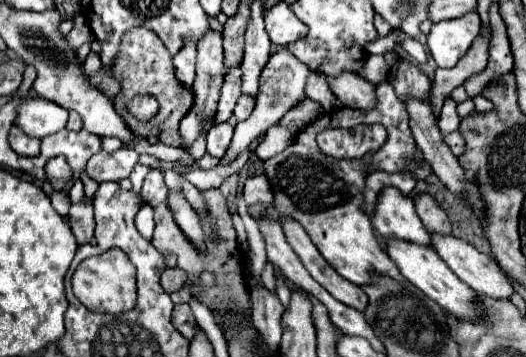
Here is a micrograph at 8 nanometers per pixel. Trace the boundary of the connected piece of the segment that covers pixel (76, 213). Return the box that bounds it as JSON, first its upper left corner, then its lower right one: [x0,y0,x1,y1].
[70,199,94,245]

